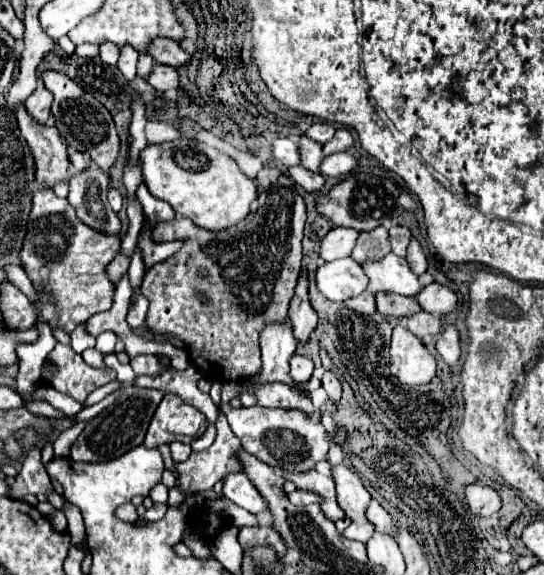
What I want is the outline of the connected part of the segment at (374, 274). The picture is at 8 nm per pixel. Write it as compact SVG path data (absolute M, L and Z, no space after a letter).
M386 254L380 260L362 262L362 268L368 276L368 290L376 292L394 292L402 296L416 296L422 290L418 276L410 270L406 258L396 254Z

